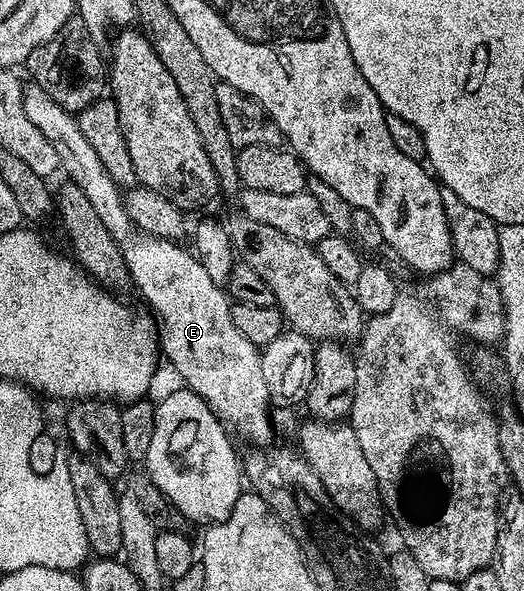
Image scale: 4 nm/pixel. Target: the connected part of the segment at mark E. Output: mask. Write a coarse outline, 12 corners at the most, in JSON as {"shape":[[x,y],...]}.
{"shape":[[72,114],[25,115],[118,243],[162,356],[228,430],[271,437],[260,346],[182,244],[136,228]]}

